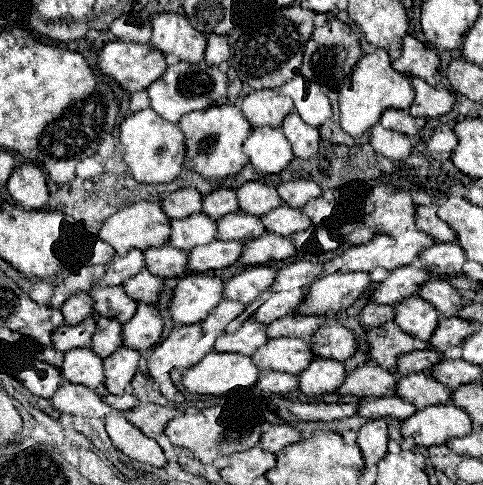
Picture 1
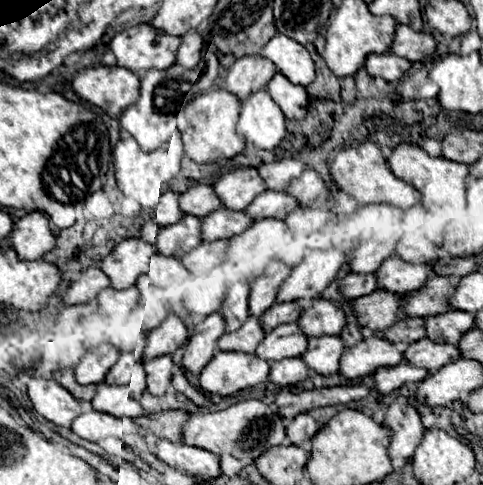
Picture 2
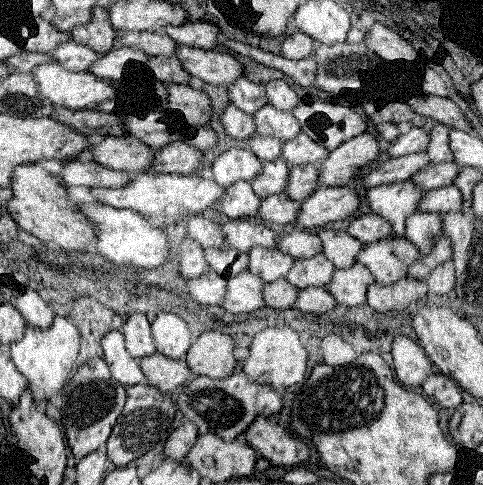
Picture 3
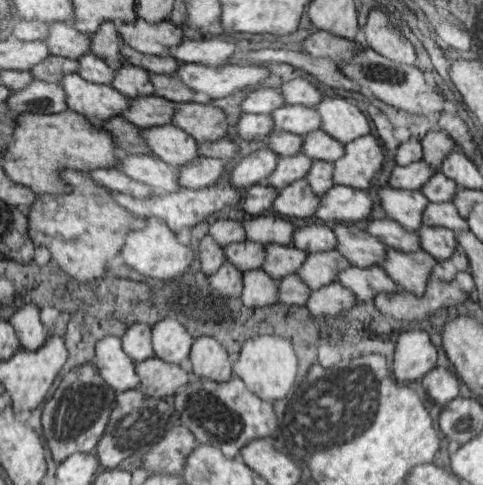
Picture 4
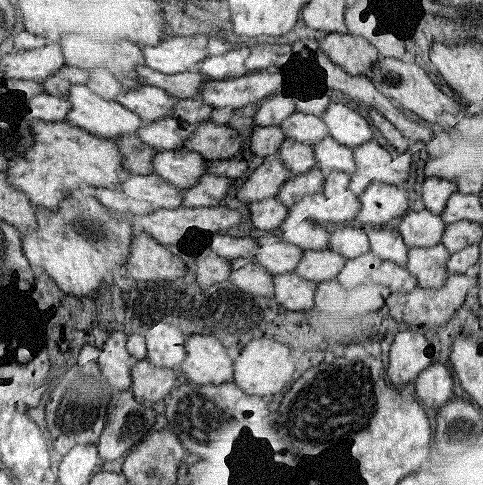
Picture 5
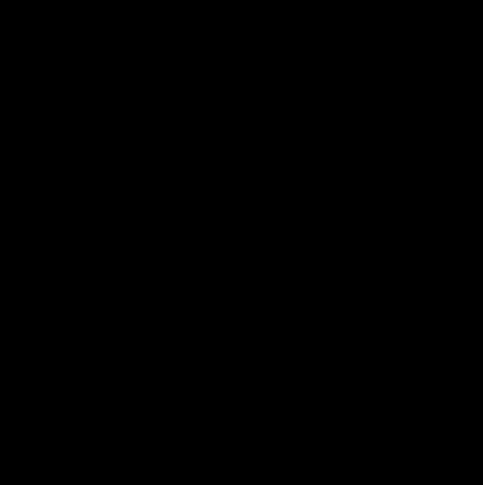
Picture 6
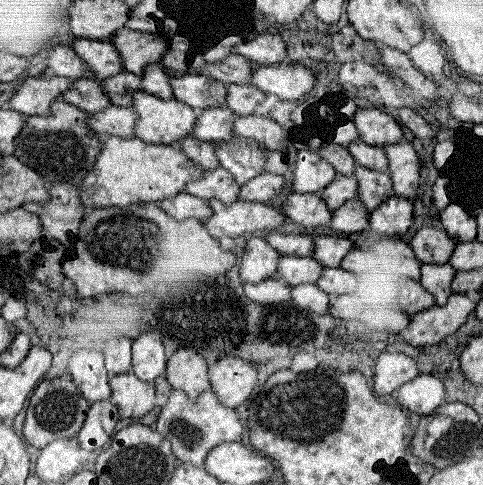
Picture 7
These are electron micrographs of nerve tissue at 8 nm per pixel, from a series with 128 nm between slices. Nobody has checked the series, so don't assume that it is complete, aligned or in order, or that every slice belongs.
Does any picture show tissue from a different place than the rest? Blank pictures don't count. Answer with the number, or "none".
none

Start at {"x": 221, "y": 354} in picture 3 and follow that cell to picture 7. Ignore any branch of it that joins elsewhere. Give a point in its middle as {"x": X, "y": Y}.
{"x": 187, "y": 371}

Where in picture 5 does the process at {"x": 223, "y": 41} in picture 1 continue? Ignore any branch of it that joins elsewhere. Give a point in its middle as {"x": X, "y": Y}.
{"x": 154, "y": 464}

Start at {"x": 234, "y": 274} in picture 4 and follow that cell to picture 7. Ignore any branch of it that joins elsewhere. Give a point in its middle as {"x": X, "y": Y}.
{"x": 271, "y": 291}

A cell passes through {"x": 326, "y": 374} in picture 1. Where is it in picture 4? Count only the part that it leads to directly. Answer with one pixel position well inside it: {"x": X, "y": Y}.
{"x": 263, "y": 101}

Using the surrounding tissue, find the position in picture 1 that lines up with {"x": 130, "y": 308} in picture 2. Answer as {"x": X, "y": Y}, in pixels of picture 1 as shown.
{"x": 117, "y": 276}

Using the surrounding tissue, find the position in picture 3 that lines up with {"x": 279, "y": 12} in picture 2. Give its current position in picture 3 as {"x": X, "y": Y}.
{"x": 119, "y": 406}

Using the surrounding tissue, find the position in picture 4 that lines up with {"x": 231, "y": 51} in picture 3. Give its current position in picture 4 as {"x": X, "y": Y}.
{"x": 219, "y": 61}

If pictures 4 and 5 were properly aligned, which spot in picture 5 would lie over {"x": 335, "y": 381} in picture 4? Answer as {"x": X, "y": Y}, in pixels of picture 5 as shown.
{"x": 343, "y": 377}

